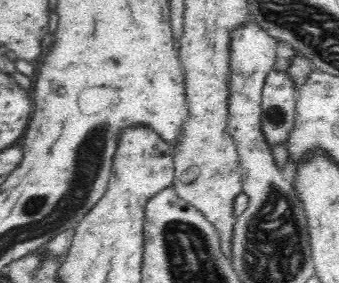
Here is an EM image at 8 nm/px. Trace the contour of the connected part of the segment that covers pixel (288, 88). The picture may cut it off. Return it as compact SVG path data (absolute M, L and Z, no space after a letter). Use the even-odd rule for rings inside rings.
M275 70L265 78L261 92L261 132L269 146L284 144L295 123L295 82L287 72Z

